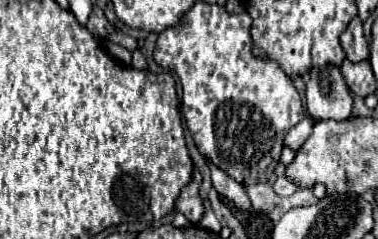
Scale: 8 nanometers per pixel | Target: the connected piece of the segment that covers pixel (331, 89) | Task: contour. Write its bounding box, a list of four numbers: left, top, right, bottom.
[305,65,353,121]

